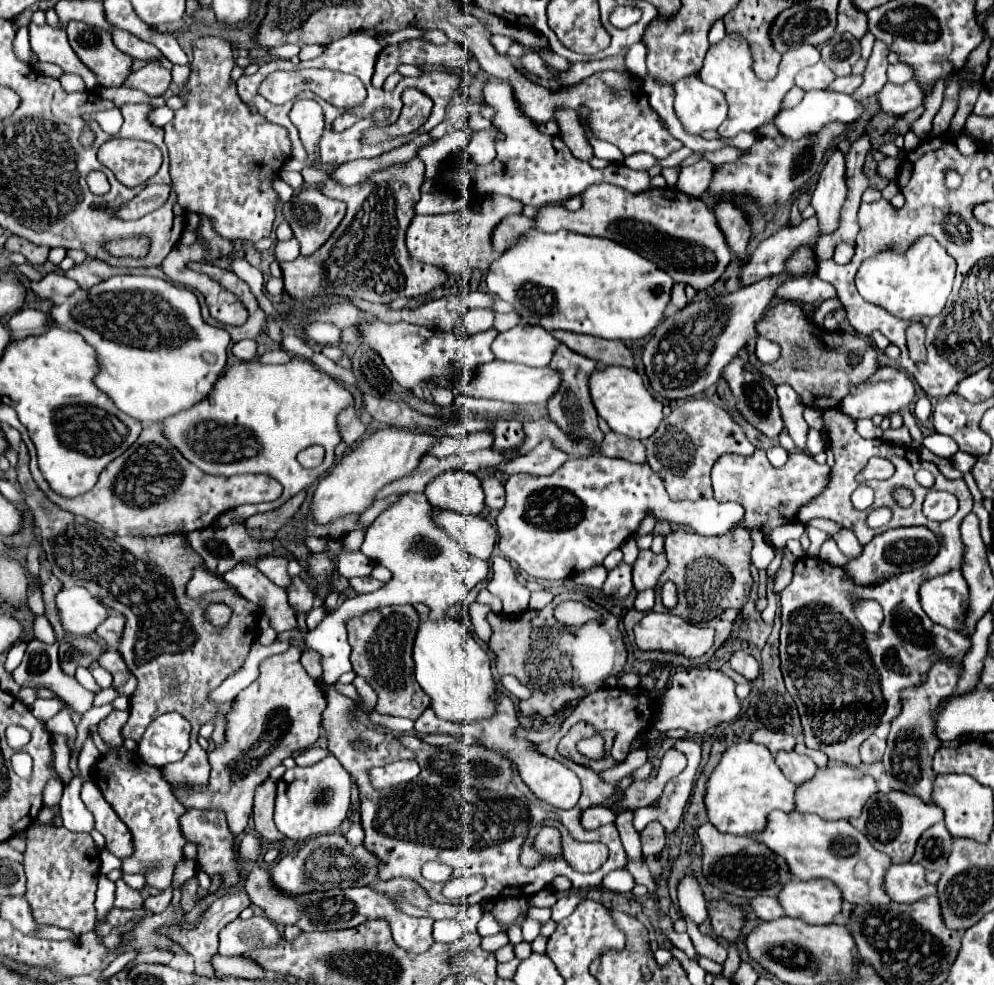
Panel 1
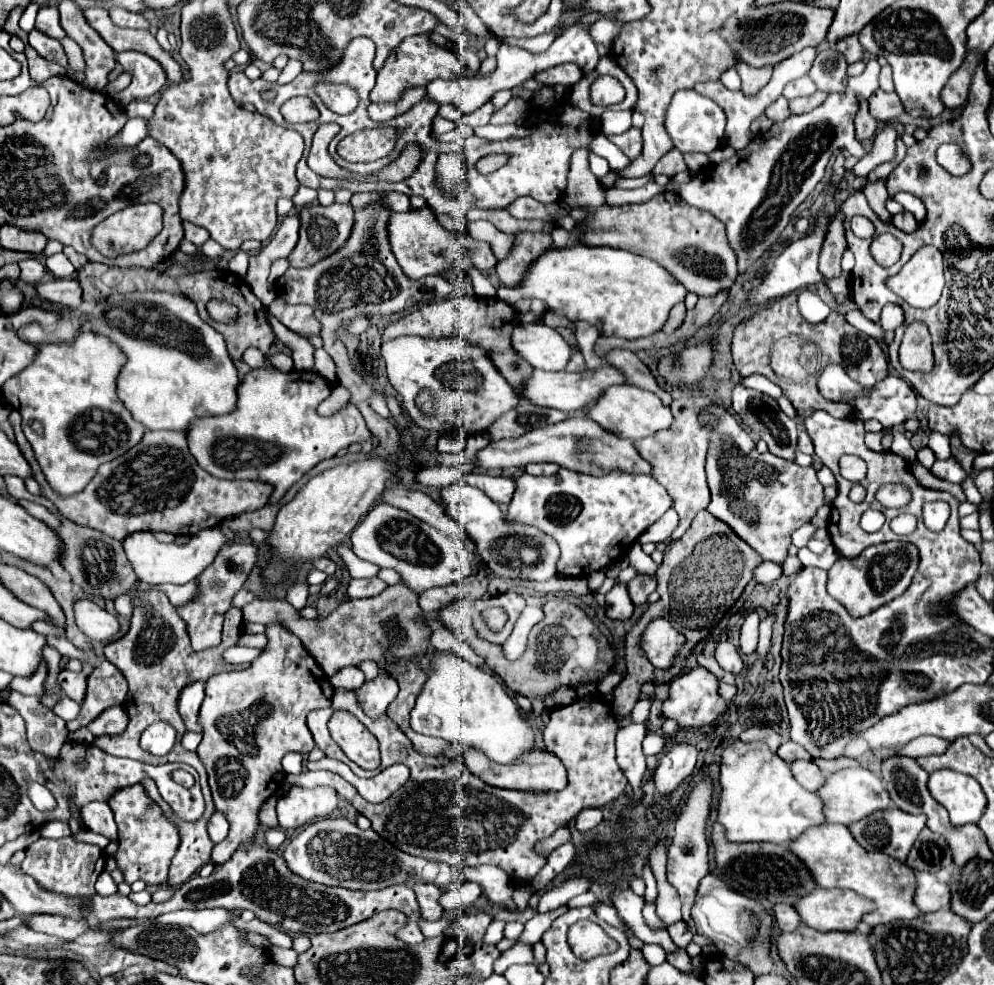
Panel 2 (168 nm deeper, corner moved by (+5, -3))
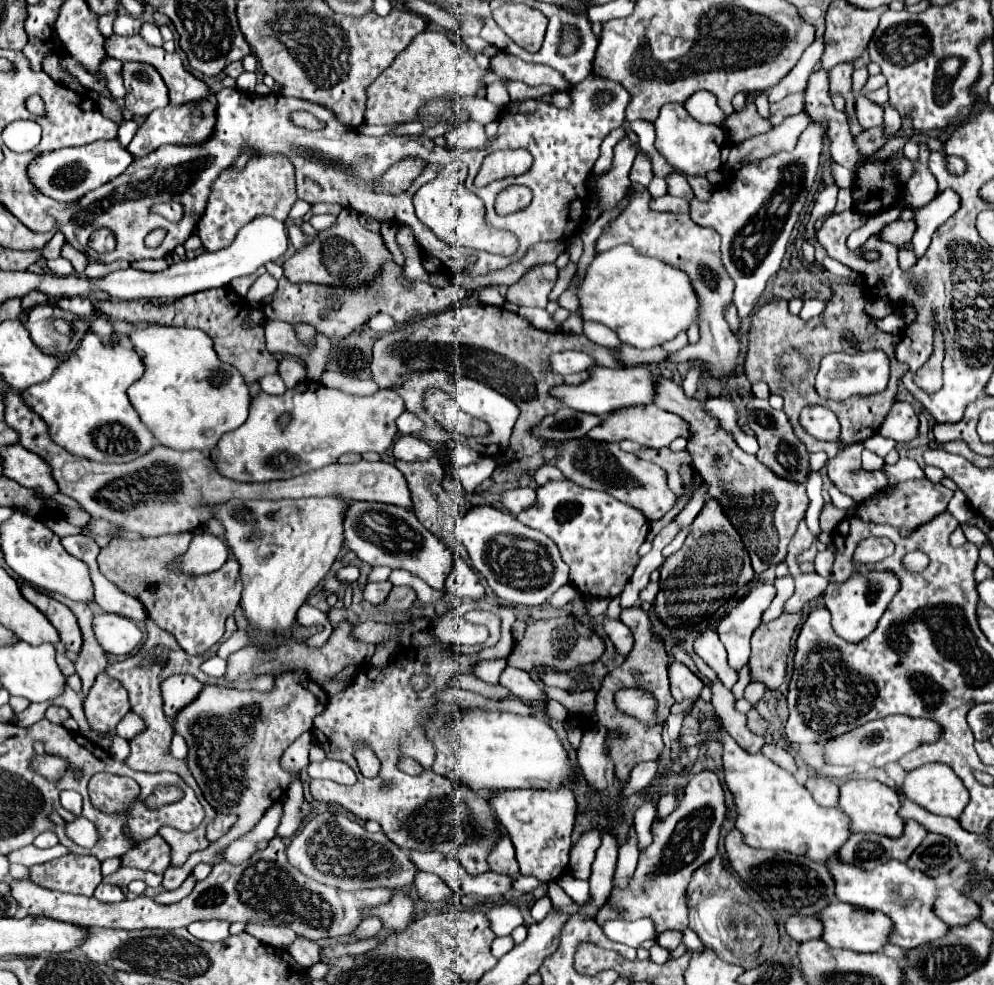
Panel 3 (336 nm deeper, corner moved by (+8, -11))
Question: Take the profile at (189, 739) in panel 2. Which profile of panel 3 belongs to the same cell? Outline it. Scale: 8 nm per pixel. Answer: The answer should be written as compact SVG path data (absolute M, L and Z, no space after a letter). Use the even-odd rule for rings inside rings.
M174 735L172 745L170 745L170 755L176 757L176 759L186 759L186 755L188 755L188 745L186 745L186 741L184 741L182 735Z

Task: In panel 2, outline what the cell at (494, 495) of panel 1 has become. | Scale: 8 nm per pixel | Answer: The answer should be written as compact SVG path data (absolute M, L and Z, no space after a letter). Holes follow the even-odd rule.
M465 473L461 479L473 487L479 487L481 491L487 493L487 497L491 497L495 503L501 503L501 505L507 505L515 493L513 477L487 475L487 473Z

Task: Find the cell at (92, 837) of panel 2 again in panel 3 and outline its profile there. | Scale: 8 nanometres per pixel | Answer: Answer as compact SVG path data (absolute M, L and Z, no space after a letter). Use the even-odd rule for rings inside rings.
M28 845L28 847L22 847L14 853L10 853L8 859L12 863L22 863L26 867L32 867L36 863L44 863L44 861L50 861L50 859L56 859L56 857L66 854L68 854L68 847L64 847L64 845L54 845L50 849L38 849L34 845Z

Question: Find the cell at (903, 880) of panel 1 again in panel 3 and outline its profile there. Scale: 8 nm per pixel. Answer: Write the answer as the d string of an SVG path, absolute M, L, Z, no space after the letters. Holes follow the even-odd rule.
M954 887L938 889L934 909L946 925L966 925L978 917L978 905Z

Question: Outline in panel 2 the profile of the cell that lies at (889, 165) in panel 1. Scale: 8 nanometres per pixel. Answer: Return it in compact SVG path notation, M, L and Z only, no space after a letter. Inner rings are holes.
M871 183L871 185L865 185L863 193L865 193L871 209L877 213L877 217L879 217L883 223L891 223L891 213L885 209L885 201L889 199L885 187L875 187L875 183Z

